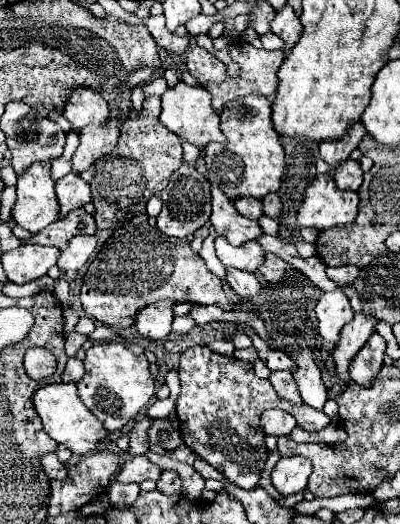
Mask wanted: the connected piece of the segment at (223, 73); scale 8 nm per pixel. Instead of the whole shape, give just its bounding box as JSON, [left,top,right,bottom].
[186,40,284,115]

